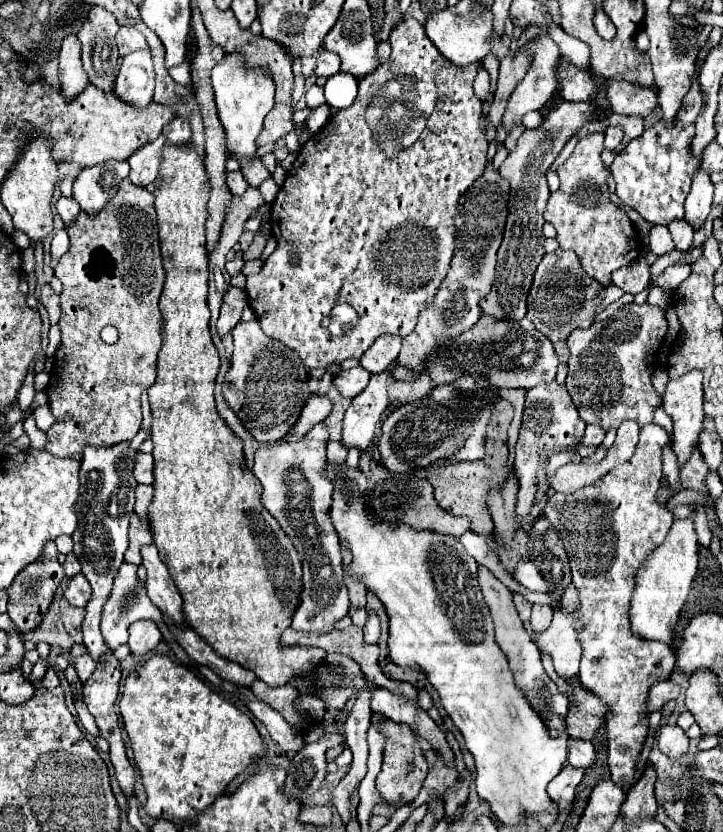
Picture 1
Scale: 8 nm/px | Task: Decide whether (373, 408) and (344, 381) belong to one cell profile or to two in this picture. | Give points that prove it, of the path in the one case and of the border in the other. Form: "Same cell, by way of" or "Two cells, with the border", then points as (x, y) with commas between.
Two cells, with the border (352, 399), (355, 398), (357, 394), (360, 394), (367, 387), (367, 384), (369, 383), (369, 380), (371, 379), (372, 375)

